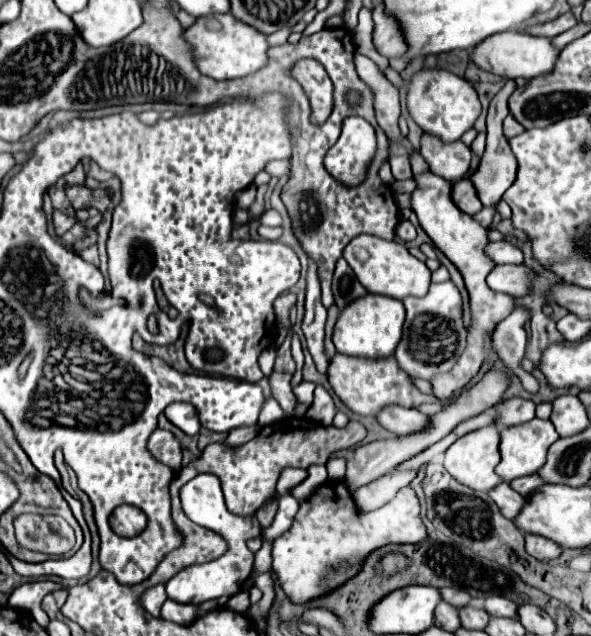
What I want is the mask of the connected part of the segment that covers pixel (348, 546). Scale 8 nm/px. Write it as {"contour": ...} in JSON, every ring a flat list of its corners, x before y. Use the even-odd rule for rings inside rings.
{"contour":[[342,480,324,482,322,488,318,488,308,500,300,500,300,510,296,514,296,520,292,522,292,528,274,540,272,570,278,574,278,582,286,598,292,604,306,604,334,592,336,588,346,584,350,578,354,578,360,572,364,560,376,548,382,548,388,544,418,544,424,538,426,538,426,526,420,518,420,500,410,486,402,488,396,494,396,498,384,504,382,508,374,512,360,512,352,498,352,492,348,492,348,486]]}

